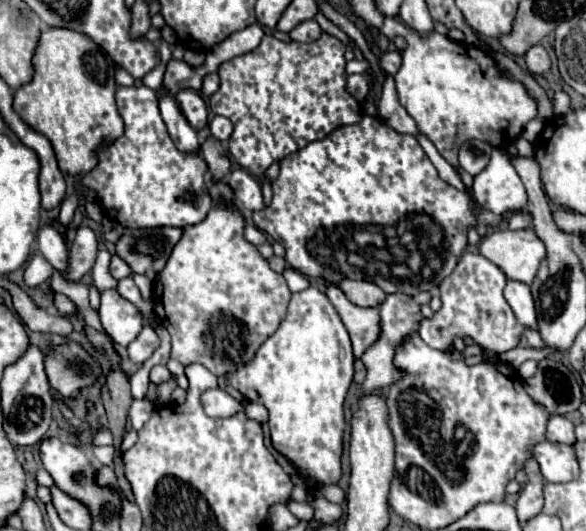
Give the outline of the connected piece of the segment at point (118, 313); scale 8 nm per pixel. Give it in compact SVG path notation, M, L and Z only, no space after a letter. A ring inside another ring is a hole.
M115 288L101 292L101 306L97 312L105 332L121 346L129 346L143 328L141 312L131 302L121 298Z

